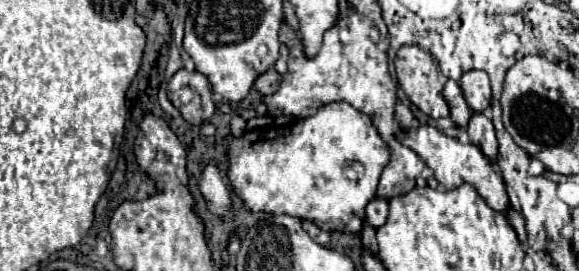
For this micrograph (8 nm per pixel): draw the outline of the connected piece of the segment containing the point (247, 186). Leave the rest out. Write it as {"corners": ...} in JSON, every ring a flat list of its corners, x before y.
{"corners":[[330,102,314,116,292,120,284,126,272,124,264,128,248,128,242,136,226,136,228,150,228,180,232,190,242,198,250,212,288,214,310,220,324,232,358,234,364,228,364,208,376,196,378,178,388,164,390,148,380,138,372,120,346,102]]}

